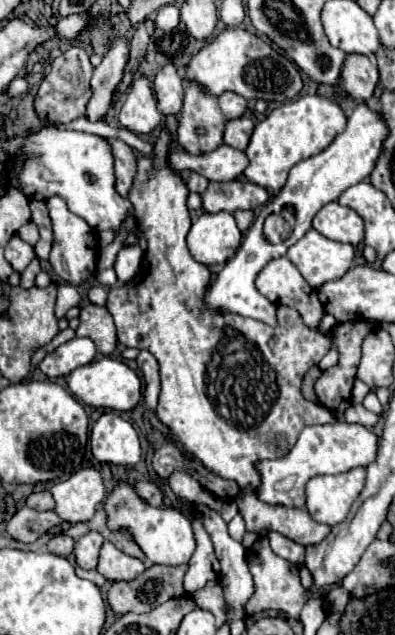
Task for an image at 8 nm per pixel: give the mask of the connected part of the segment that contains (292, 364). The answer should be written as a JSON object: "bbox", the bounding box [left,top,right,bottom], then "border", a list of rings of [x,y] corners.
{"bbox":[106,131,336,491],"border":[[[160,131],[154,141],[152,157],[138,159],[138,175],[130,191],[130,201],[134,205],[136,227],[148,241],[148,251],[142,261],[142,273],[124,287],[110,289],[106,307],[114,317],[118,341],[124,347],[150,351],[160,363],[162,391],[156,407],[158,419],[176,435],[184,449],[198,457],[210,471],[224,479],[238,481],[240,489],[254,491],[260,485],[258,471],[254,469],[256,461],[286,457],[304,427],[336,421],[328,409],[306,401],[300,393],[304,373],[328,353],[330,339],[308,329],[300,313],[290,307],[278,307],[278,327],[206,307],[204,295],[208,293],[210,271],[198,263],[186,247],[186,233],[190,231],[190,213],[186,207],[188,187],[184,179],[168,167],[170,141],[172,135]]]}

